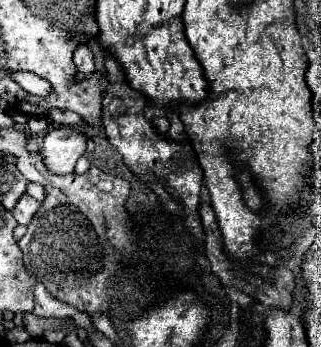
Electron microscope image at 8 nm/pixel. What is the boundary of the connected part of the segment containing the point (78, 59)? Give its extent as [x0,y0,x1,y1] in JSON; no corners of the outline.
[73,45,95,79]

